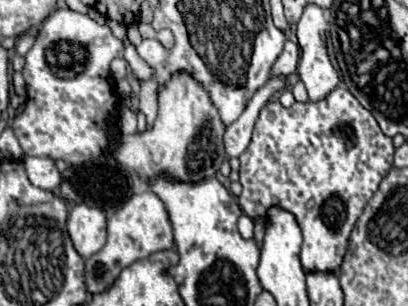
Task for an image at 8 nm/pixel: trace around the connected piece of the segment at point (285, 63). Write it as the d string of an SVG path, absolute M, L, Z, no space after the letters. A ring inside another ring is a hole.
M287 40L285 48L283 48L283 54L277 58L277 62L273 66L273 76L277 76L277 74L285 74L285 76L295 74L297 62L299 62L299 54L301 54L299 52L299 44Z

